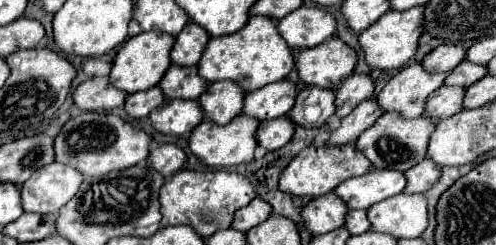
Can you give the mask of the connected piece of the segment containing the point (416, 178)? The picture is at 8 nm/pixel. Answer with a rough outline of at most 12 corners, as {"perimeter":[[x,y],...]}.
{"perimeter":[[431,158],[407,170],[403,192],[427,192],[441,168]]}

